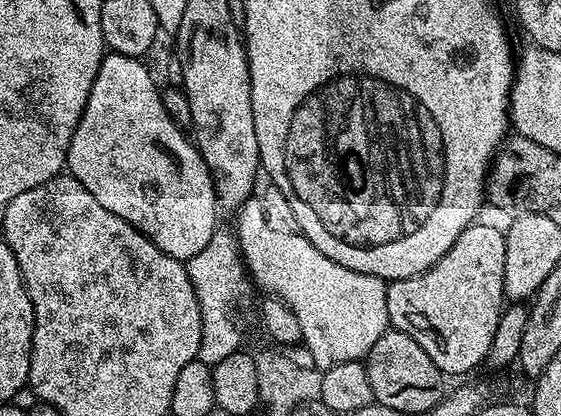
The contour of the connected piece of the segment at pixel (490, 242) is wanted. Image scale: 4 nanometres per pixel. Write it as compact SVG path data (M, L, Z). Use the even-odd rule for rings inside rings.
M469 225L458 239L454 239L454 247L434 263L426 271L414 275L410 279L398 279L388 285L386 291L386 311L391 328L410 335L434 359L441 373L468 373L487 362L490 343L494 343L494 331L498 331L498 319L506 308L504 296L504 272L506 271L505 230L495 229L492 225Z

